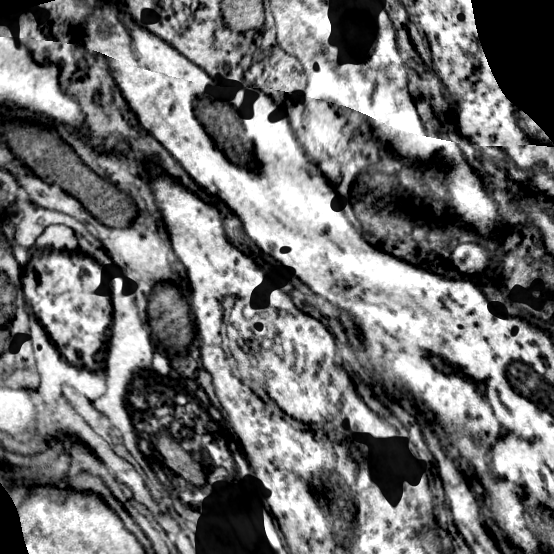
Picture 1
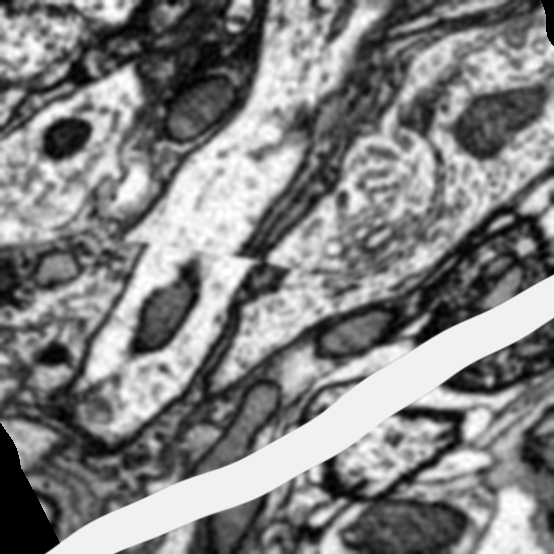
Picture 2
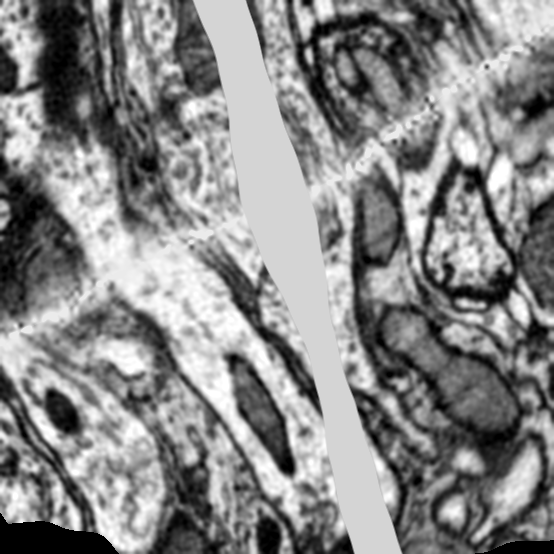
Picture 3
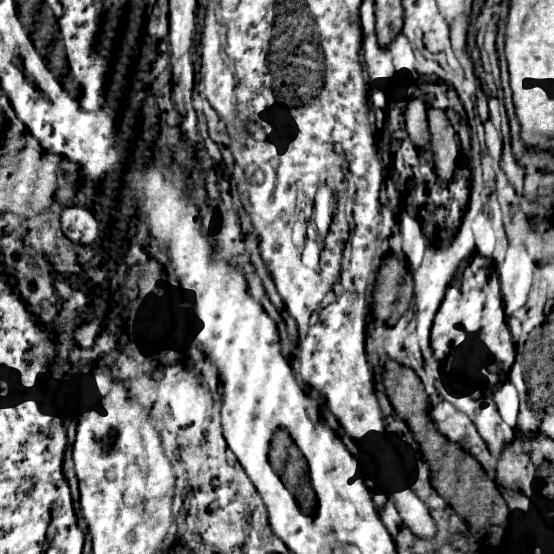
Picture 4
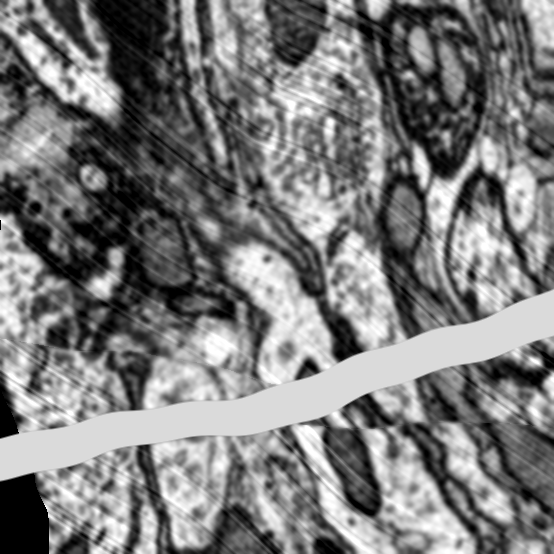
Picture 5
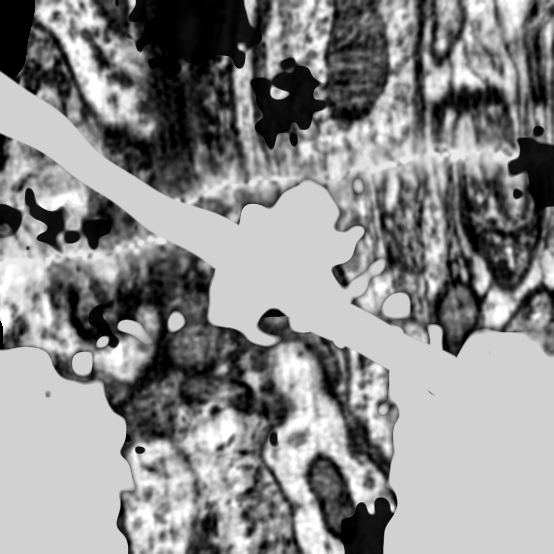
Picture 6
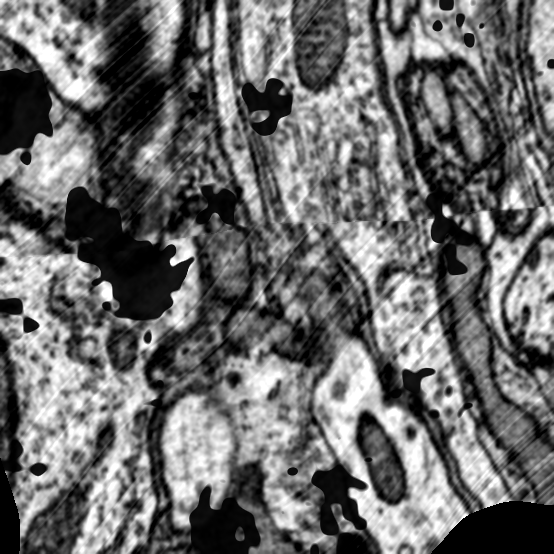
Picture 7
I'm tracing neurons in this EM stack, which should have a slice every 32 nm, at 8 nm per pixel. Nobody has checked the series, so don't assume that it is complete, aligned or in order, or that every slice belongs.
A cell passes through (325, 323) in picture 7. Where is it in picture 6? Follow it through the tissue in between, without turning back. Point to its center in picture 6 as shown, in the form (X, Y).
(310, 432)

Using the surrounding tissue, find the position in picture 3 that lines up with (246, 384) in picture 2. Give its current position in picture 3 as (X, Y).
(375, 349)

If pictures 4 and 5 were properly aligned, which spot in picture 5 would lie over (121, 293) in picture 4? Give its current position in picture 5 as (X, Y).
(135, 246)

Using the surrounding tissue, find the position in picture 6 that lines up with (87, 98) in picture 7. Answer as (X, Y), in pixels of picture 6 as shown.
(109, 103)

